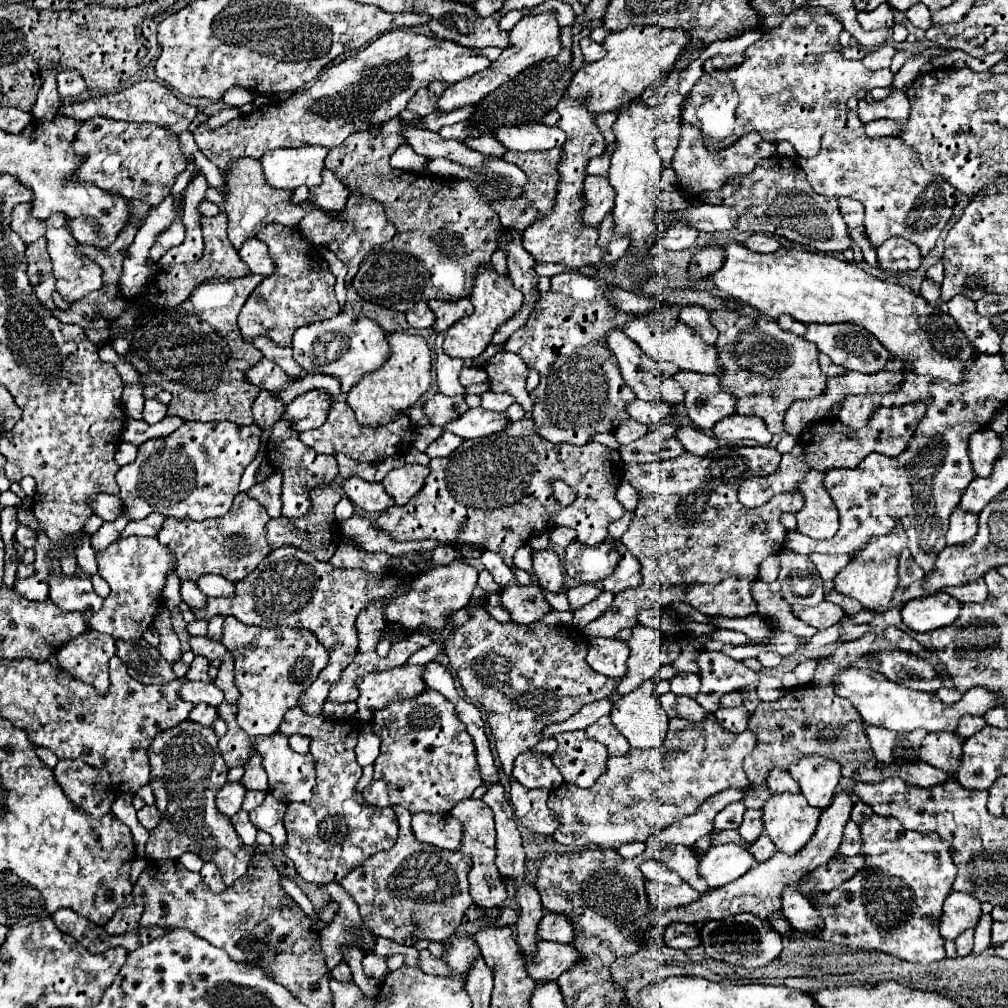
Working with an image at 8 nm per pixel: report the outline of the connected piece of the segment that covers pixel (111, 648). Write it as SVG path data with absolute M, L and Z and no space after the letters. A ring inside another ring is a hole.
M84 631L76 639L68 641L56 655L60 667L68 669L74 679L94 685L98 693L108 691L108 661L116 655L116 645L110 635Z

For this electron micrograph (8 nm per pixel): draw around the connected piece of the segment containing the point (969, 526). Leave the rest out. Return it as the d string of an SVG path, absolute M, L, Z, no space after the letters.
M956 507L956 511L952 511L950 515L950 529L946 541L948 545L966 543L976 535L976 531L978 531L978 513L960 511L960 507Z

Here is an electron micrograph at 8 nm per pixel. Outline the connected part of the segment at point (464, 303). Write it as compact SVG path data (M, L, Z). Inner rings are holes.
M432 299L432 301L428 301L428 305L430 305L432 313L436 315L436 323L432 325L432 329L436 329L440 333L448 331L448 327L452 327L462 317L472 315L472 311L474 311L470 299L458 299L458 301L452 301L452 303Z

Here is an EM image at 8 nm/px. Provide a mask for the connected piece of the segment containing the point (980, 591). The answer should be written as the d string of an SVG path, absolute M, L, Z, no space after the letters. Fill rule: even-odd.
M976 579L972 583L966 583L964 587L948 587L944 591L950 593L960 603L982 603L986 599L986 595L988 595L984 579Z

